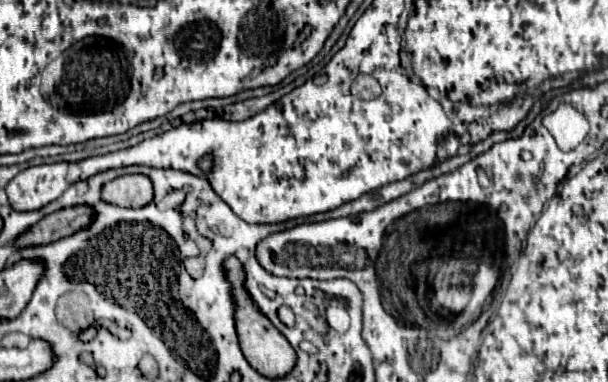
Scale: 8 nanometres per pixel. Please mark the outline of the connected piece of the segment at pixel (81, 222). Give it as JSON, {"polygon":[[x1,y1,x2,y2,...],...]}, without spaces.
{"polygon":[[70,206,62,208,46,218,42,218,34,228,30,228,26,234,22,234,16,240,16,246,38,246,38,244,50,244,60,238,72,236,84,228,88,228,92,222,92,206]]}

